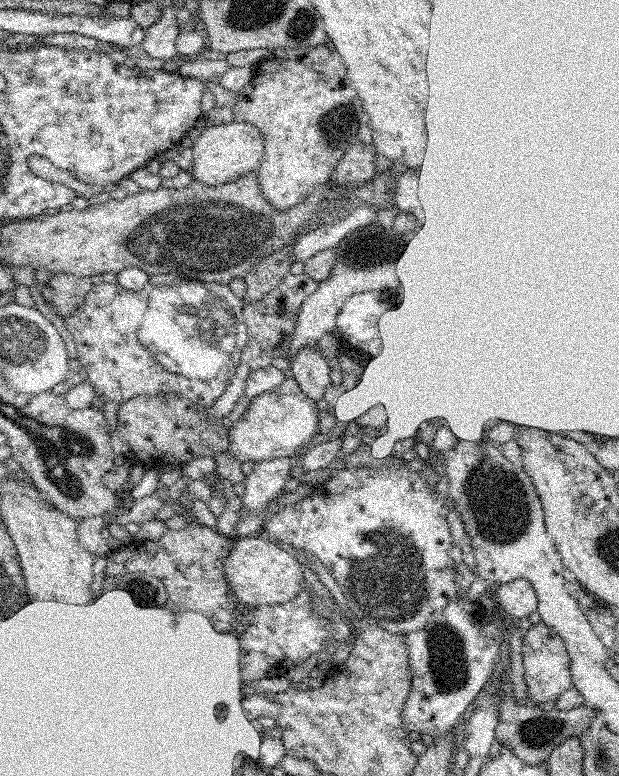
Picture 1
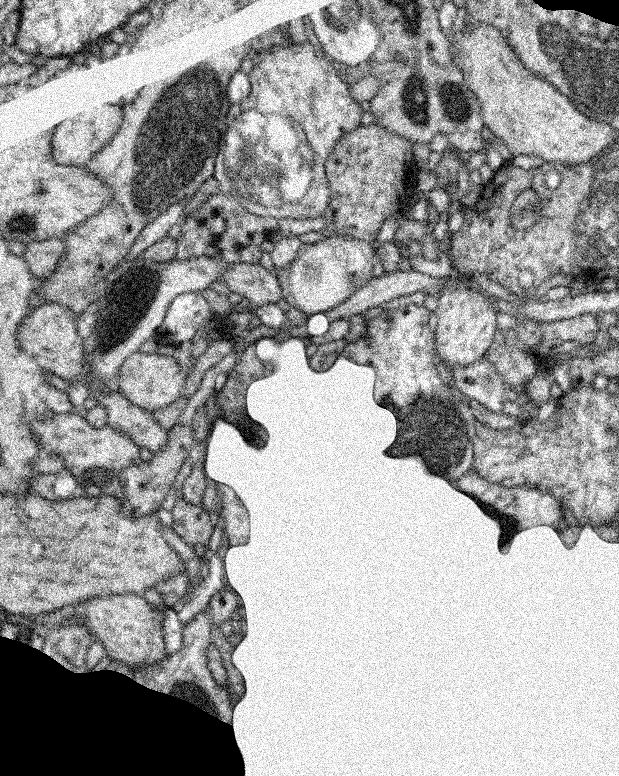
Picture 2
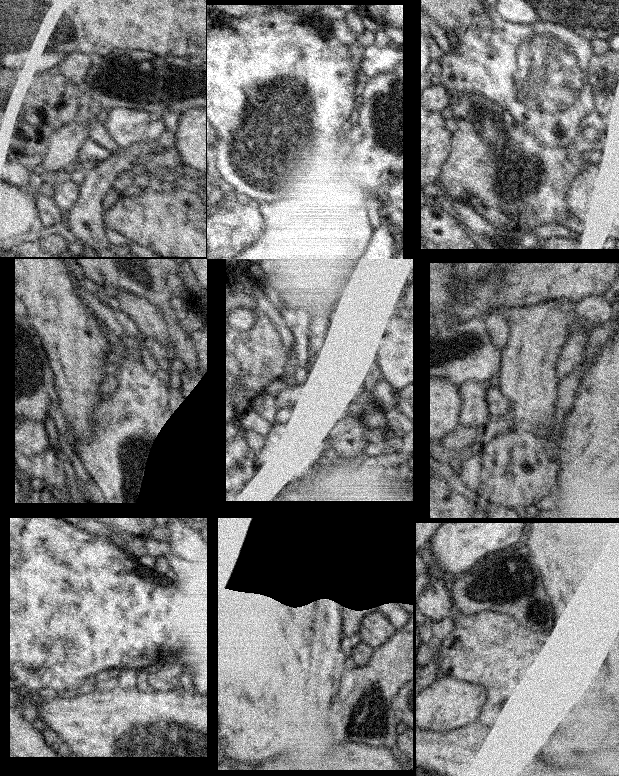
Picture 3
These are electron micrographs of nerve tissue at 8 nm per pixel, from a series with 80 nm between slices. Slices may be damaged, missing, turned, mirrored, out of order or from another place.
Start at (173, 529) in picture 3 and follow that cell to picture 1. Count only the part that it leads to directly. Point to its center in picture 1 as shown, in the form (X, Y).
(159, 43)

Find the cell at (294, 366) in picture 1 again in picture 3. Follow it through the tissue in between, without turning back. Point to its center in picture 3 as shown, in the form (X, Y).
(65, 142)

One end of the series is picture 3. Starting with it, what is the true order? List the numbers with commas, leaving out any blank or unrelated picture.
3, 2, 1

